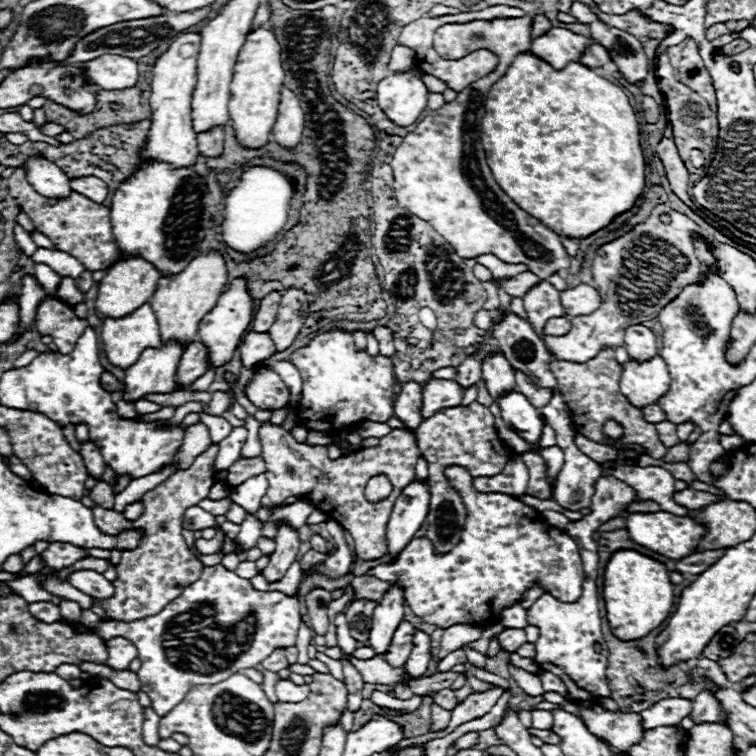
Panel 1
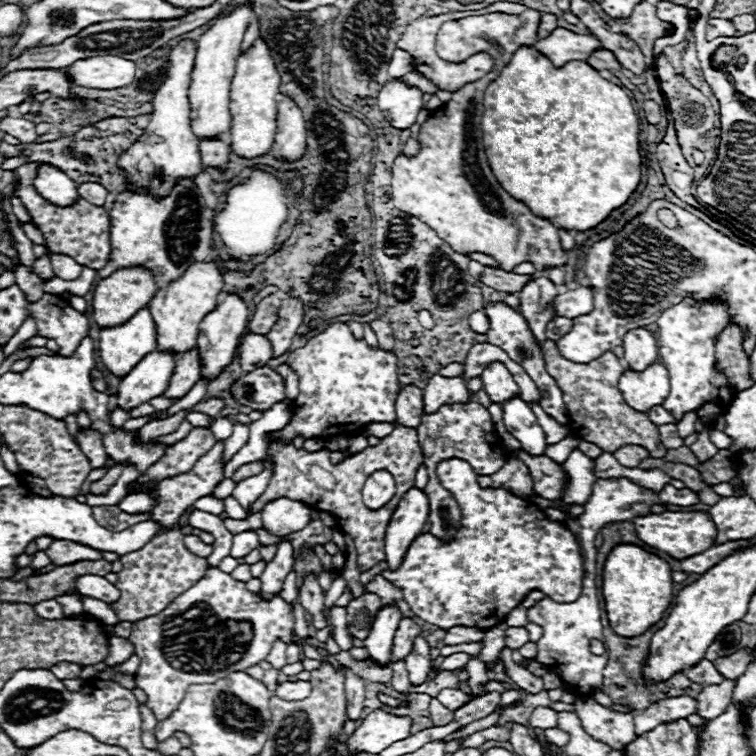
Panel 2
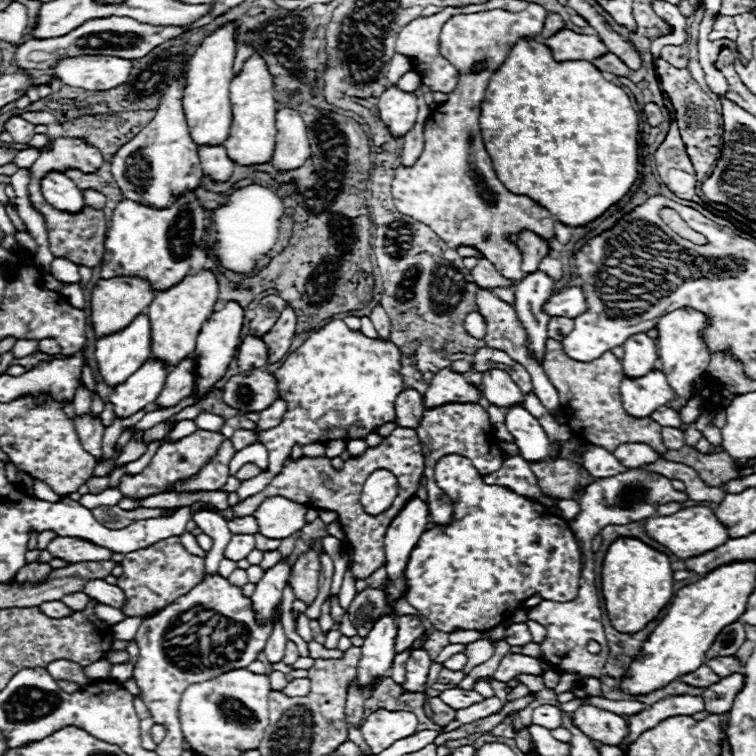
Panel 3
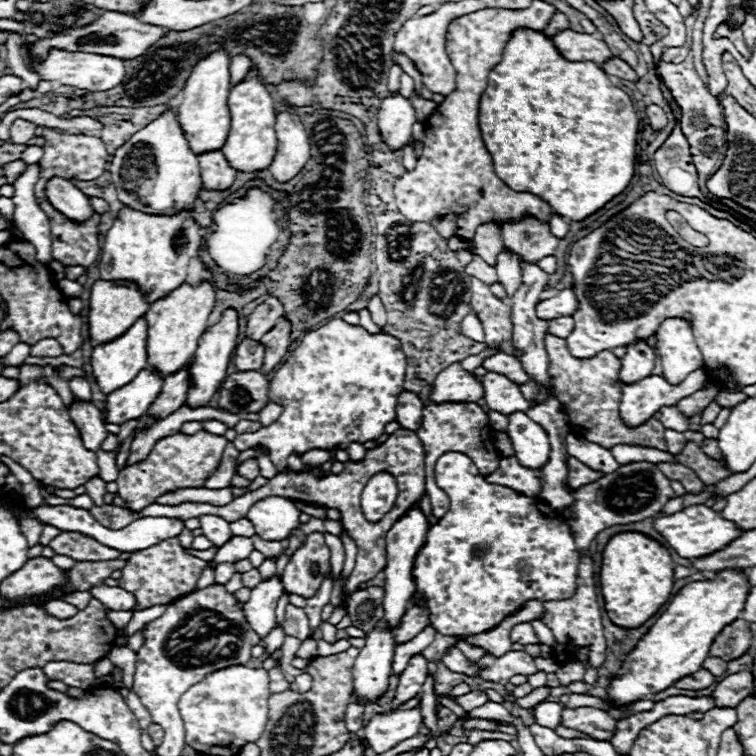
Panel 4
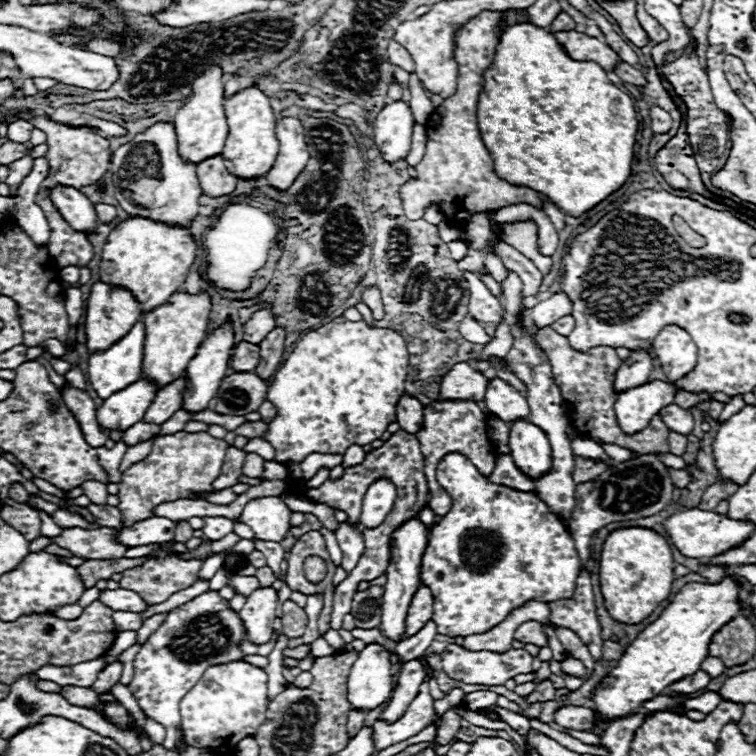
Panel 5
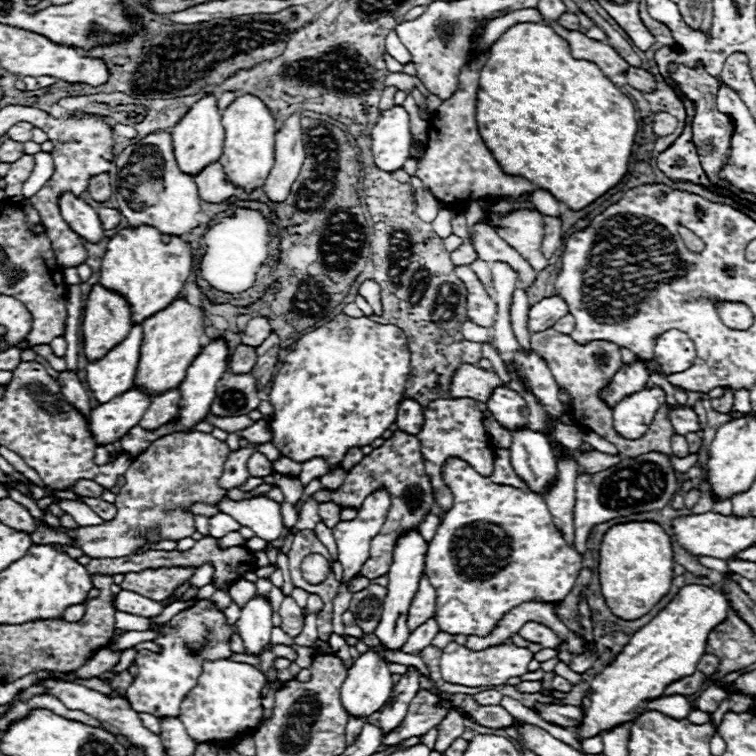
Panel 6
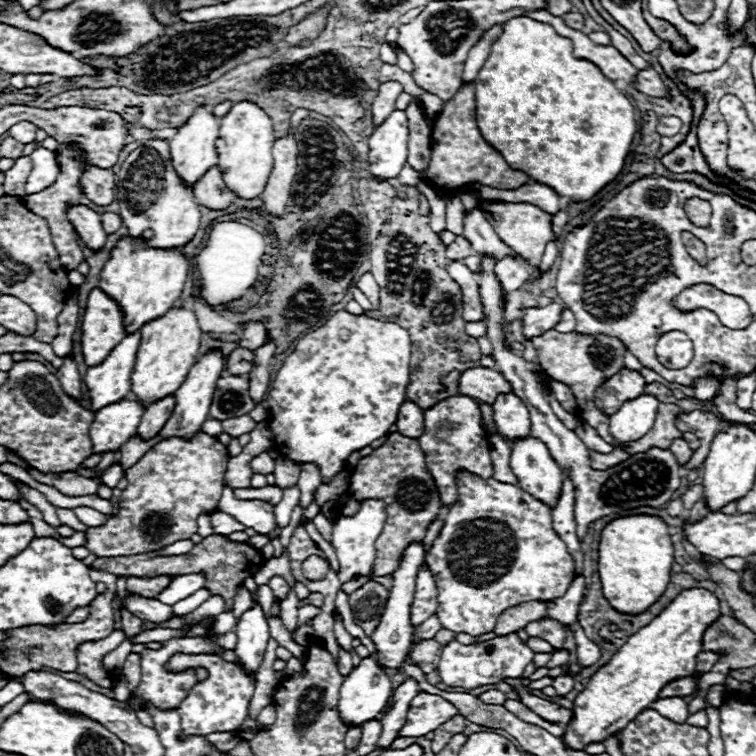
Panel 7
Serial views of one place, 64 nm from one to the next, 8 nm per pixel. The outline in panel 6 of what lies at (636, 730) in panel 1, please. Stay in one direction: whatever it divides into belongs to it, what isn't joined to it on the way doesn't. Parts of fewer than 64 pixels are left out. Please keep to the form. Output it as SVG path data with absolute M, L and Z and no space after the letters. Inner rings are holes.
M548 704L548 706L540 706L540 716L546 722L558 724L562 728L578 728L582 724L584 712L580 706L556 706L556 704Z

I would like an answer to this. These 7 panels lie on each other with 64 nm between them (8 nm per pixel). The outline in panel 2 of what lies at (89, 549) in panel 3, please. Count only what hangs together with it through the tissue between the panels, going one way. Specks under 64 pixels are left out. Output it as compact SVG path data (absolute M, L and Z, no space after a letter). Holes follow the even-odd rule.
M54 540L46 548L46 554L54 566L74 564L76 560L100 560L102 558L100 550L88 548L84 544L72 544L70 540Z

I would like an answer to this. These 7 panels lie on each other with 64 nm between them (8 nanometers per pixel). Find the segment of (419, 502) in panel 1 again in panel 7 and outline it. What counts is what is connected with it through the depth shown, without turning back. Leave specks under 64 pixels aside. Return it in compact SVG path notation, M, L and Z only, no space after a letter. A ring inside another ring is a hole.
M410 542L406 546L396 572L392 572L392 588L390 588L390 596L388 596L388 602L382 612L382 620L376 626L374 634L370 636L378 648L378 652L376 652L378 662L390 670L402 666L404 656L410 652L410 644L412 644L412 636L414 636L414 628L410 624L410 606L412 606L414 590L416 590L416 574L424 562L424 556L426 556L426 548L422 542Z

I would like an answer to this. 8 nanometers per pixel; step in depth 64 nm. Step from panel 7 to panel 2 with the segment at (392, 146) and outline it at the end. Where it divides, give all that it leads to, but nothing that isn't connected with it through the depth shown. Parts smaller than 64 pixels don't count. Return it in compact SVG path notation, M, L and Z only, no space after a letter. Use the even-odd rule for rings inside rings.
M394 78L380 88L378 108L394 128L410 128L424 108L424 92Z

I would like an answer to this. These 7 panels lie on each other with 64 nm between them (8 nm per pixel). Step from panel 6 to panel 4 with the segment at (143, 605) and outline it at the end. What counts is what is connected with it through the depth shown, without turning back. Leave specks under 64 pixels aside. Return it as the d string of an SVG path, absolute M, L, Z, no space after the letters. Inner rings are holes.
M96 584L88 590L96 600L100 600L106 608L112 610L130 610L134 606L134 598L130 592L122 590L122 588L112 588L106 584Z

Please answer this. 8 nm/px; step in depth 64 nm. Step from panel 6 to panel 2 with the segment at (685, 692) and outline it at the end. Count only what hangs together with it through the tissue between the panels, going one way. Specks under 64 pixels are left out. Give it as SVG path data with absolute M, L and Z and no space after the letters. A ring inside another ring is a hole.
M700 660L700 664L684 670L684 674L698 684L720 684L724 682L724 676L714 668L714 664L710 660Z

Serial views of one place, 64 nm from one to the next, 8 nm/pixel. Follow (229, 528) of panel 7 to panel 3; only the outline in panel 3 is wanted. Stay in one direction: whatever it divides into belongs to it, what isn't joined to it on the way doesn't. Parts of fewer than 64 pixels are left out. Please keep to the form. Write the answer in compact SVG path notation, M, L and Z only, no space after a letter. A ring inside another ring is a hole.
M204 510L204 512L198 512L198 518L192 518L192 520L196 522L196 526L204 534L208 534L214 540L212 550L204 558L206 560L206 574L212 574L212 572L218 570L218 564L224 558L224 550L226 550L226 546L228 546L228 542L232 538L232 532L228 530L226 520L216 512L206 512ZM228 534L230 534L230 538L228 538Z

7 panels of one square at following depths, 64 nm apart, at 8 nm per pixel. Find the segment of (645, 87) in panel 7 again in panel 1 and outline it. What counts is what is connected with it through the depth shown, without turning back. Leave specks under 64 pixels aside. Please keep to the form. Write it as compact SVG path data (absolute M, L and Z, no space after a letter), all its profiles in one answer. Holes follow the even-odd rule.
M596 42L590 44L590 46L584 50L584 54L580 56L578 62L584 64L584 66L588 66L588 68L598 68L598 66L604 66L604 64L612 64L606 48L600 46L600 44L596 44Z

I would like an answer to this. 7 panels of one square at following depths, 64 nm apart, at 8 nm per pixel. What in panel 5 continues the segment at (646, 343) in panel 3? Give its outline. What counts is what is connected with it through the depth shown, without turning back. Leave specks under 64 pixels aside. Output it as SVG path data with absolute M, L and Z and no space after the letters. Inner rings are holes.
M630 350L630 356L622 362L622 366L616 372L616 380L614 380L616 392L644 384L644 380L648 380L648 376L650 376L652 368L654 368L654 362L652 362L652 354L648 350Z

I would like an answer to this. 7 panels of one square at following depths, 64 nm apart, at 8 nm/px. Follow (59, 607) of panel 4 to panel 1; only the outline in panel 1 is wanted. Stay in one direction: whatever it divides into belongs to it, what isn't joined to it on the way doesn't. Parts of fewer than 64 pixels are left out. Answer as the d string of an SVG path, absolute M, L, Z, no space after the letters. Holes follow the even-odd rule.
M32 602L28 604L28 610L32 616L36 616L36 620L42 620L42 622L56 622L56 620L62 620L60 616L60 608L52 602Z

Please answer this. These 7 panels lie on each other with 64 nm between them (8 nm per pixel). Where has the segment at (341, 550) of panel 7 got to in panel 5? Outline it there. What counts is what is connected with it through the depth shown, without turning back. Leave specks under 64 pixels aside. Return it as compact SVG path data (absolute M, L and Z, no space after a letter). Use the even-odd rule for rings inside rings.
M380 478L368 488L363 499L360 528L376 528L392 510L396 500L396 488L387 480ZM342 522L342 524L336 528L336 540L338 540L338 544L340 544L340 548L342 548L342 554L344 554L344 558L342 558L342 568L344 568L346 572L352 572L352 570L356 568L356 564L358 564L362 552L364 552L364 550L362 550L362 548L364 548L362 534L360 534L360 530L356 530L354 526Z

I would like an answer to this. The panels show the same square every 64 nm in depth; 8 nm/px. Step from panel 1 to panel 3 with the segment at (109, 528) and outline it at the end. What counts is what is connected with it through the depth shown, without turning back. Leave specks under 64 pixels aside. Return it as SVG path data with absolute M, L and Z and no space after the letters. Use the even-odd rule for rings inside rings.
M98 506L94 508L94 516L106 528L124 528L136 520L146 520L146 516L160 516L160 508L122 510L118 506Z

